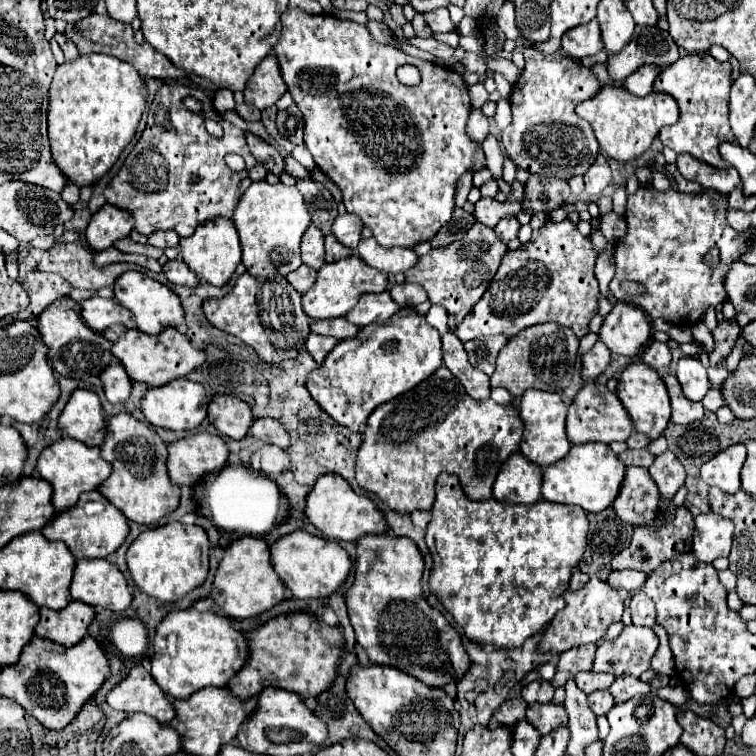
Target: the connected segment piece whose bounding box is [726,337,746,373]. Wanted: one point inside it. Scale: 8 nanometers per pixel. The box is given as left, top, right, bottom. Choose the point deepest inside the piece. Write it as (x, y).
(732, 360)

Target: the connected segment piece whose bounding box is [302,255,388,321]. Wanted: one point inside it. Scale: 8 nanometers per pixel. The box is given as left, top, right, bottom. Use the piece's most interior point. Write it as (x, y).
(338, 286)

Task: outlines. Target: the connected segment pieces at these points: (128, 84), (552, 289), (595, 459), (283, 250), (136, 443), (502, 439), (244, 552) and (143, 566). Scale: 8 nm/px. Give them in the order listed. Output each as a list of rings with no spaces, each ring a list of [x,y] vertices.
[[[92,53],[58,65],[48,91],[48,141],[56,167],[70,183],[92,185],[112,169],[138,129],[146,95],[138,71],[118,57]]]
[[[546,221],[532,233],[528,243],[504,255],[490,291],[486,291],[474,311],[456,327],[454,335],[462,341],[482,335],[504,335],[512,339],[526,327],[556,321],[582,339],[590,333],[588,323],[598,313],[600,289],[594,277],[596,257],[598,253],[592,249],[590,239],[584,237],[572,221]]]
[[[602,443],[574,445],[564,459],[544,469],[542,497],[550,503],[578,505],[586,513],[598,513],[610,507],[612,501],[616,499],[620,485],[624,481],[624,471],[626,471],[624,463],[618,459],[618,455],[614,455],[614,451],[608,445]]]
[[[266,181],[252,183],[244,197],[238,201],[232,215],[236,231],[242,243],[242,263],[254,277],[274,277],[288,275],[302,265],[300,259],[300,239],[310,225],[310,213],[304,205],[304,197],[296,187],[286,187],[284,183],[270,185]]]
[[[130,413],[106,417],[106,437],[100,445],[100,455],[112,465],[112,473],[98,485],[98,491],[120,509],[126,519],[142,525],[158,523],[172,513],[180,503],[180,487],[170,483],[166,475],[166,443],[144,421],[134,419]]]
[[[440,367],[418,387],[376,407],[376,411],[368,417],[356,459],[356,481],[362,489],[378,495],[396,513],[432,509],[434,483],[440,473],[456,475],[464,493],[470,495],[472,501],[486,501],[492,497],[492,485],[500,465],[520,449],[522,431],[524,425],[518,417],[516,407],[504,407],[494,403],[492,399],[470,399],[462,383],[446,367]]]
[[[242,537],[228,545],[224,559],[218,565],[210,597],[234,619],[258,617],[284,599],[284,583],[278,579],[270,563],[270,549],[258,537]]]
[[[172,521],[158,525],[156,529],[146,529],[140,533],[126,551],[128,571],[136,587],[164,603],[180,601],[192,589],[200,587],[208,575],[208,537],[198,525],[184,525]]]

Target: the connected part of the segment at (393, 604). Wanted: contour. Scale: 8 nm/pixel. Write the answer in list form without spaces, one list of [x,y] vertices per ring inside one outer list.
[[[388,533],[364,535],[356,541],[356,573],[352,587],[344,593],[344,601],[356,633],[356,641],[362,645],[372,663],[406,671],[430,687],[444,687],[446,683],[456,681],[462,671],[466,671],[468,655],[462,647],[458,631],[444,619],[440,611],[432,609],[426,599],[418,597],[418,583],[422,577],[418,569],[424,569],[424,559],[412,539],[390,537]]]

